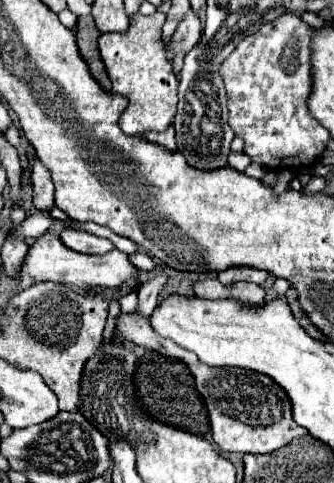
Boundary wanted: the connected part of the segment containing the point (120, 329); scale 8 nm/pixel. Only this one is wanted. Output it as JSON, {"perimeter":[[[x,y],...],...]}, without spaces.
{"perimeter":[[[120,314],[116,318],[116,328],[114,328],[114,338],[120,338],[124,342],[134,342],[138,346],[156,350],[164,356],[184,360],[190,368],[190,372],[196,378],[196,388],[206,400],[208,416],[210,416],[210,426],[212,426],[212,438],[216,440],[216,446],[222,452],[256,452],[256,454],[266,454],[274,452],[282,446],[286,446],[290,440],[300,438],[308,434],[302,426],[298,426],[292,418],[292,406],[286,396],[286,392],[276,386],[272,378],[266,374],[254,372],[254,370],[244,370],[244,368],[212,368],[202,364],[196,354],[182,350],[178,344],[174,344],[168,338],[162,338],[152,330],[148,324],[146,316],[138,314]]]}

